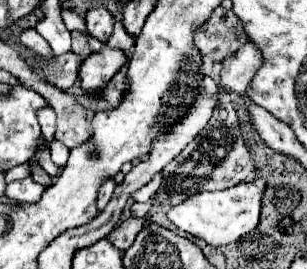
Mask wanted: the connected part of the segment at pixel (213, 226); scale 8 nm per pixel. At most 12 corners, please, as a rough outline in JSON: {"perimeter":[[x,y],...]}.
{"perimeter":[[260,180],[200,192],[168,220],[210,246],[250,234]]}

